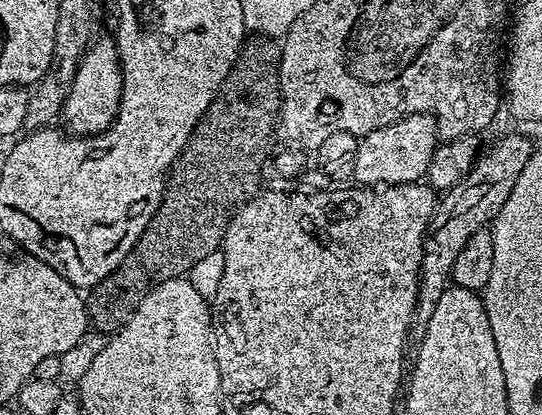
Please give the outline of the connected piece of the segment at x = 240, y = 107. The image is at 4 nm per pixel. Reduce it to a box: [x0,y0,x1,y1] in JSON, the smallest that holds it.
[88,36,282,336]

